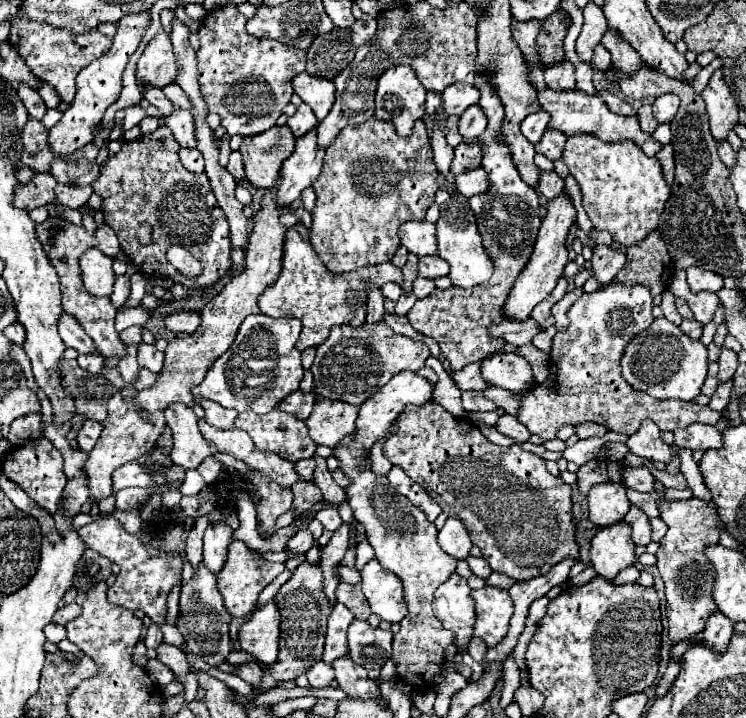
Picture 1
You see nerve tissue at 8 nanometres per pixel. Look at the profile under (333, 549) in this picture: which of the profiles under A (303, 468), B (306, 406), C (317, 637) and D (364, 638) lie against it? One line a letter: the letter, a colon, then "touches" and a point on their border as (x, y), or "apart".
A: apart
B: apart
C: touches (324, 588)
D: apart

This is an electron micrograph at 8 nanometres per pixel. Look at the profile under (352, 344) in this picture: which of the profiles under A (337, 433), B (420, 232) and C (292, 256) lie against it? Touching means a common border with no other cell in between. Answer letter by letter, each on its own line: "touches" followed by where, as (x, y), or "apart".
A: touches (339, 400)
B: apart
C: touches (337, 325)

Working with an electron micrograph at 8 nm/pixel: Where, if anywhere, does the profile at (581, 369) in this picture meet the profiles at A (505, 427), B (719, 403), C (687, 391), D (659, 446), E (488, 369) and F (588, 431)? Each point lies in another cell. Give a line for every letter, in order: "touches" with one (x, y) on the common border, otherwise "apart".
A: touches (522, 423)
B: touches (714, 409)
C: touches (637, 389)
D: touches (642, 422)
E: touches (525, 389)
F: touches (595, 422)

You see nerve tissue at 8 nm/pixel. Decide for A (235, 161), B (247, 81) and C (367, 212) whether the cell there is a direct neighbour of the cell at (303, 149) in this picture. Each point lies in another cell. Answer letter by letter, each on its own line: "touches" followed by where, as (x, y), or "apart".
A: apart
B: apart
C: touches (320, 169)

